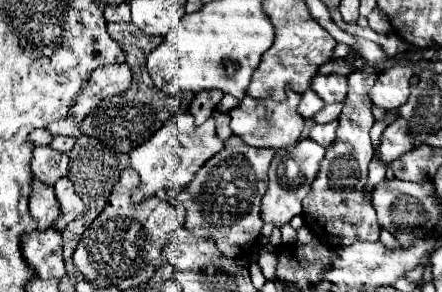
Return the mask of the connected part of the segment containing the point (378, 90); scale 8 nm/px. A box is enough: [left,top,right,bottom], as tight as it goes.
[370,66,412,110]

